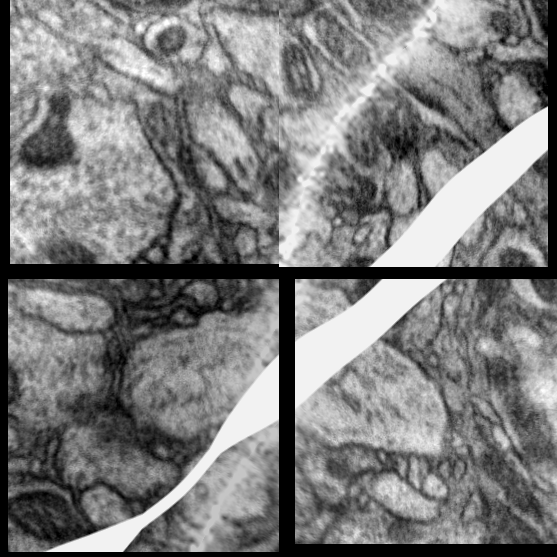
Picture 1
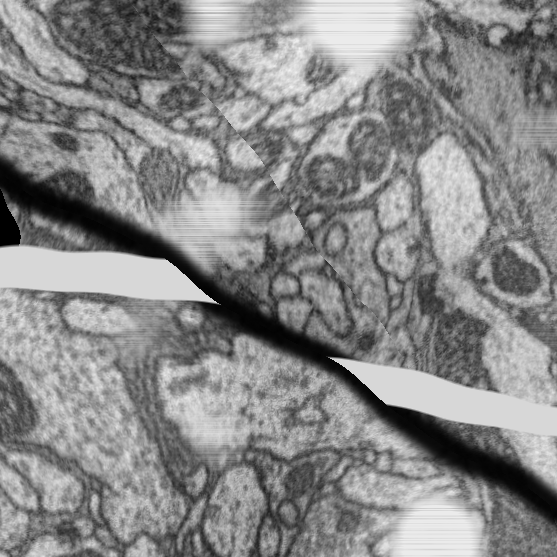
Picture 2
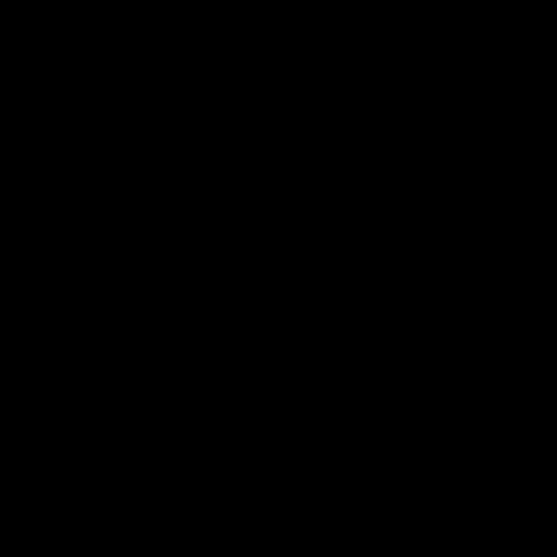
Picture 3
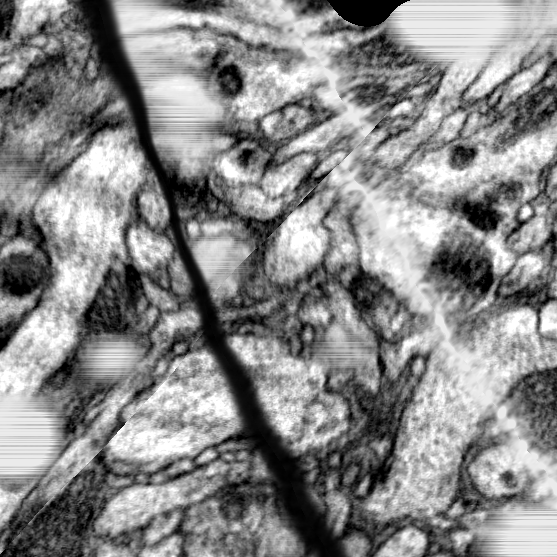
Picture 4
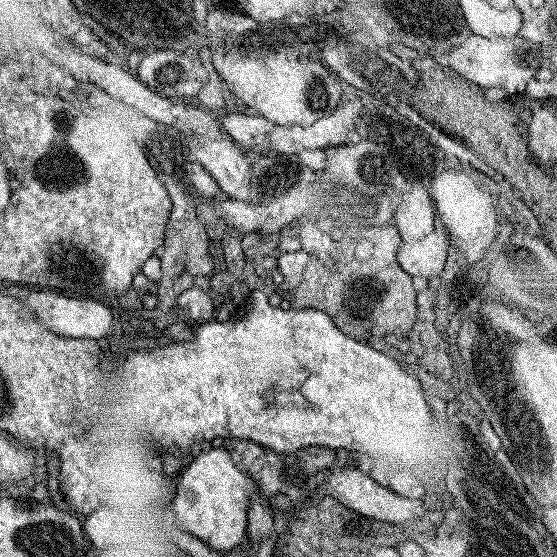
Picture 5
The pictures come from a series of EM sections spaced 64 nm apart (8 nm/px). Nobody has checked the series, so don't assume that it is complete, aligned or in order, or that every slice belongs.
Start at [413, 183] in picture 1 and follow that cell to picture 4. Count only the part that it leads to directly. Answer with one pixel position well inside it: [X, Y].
[156, 212]

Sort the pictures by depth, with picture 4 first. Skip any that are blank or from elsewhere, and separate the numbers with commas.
4, 2, 5, 1

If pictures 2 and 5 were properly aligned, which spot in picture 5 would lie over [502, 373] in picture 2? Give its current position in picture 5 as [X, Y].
[539, 387]

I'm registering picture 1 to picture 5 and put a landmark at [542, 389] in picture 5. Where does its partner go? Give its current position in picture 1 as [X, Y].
[553, 394]

